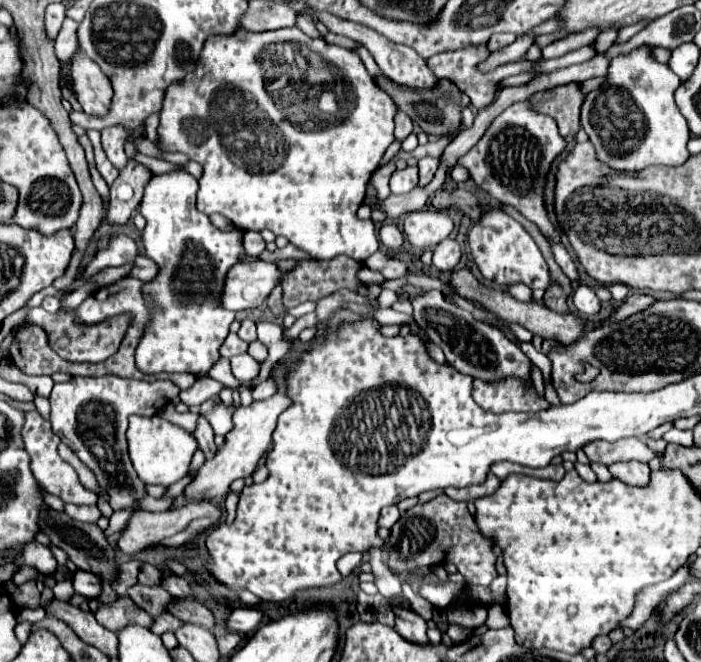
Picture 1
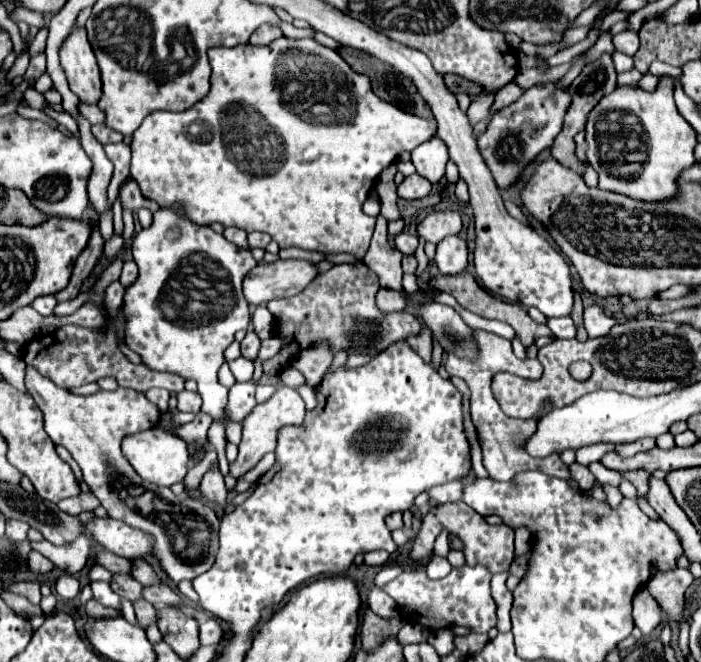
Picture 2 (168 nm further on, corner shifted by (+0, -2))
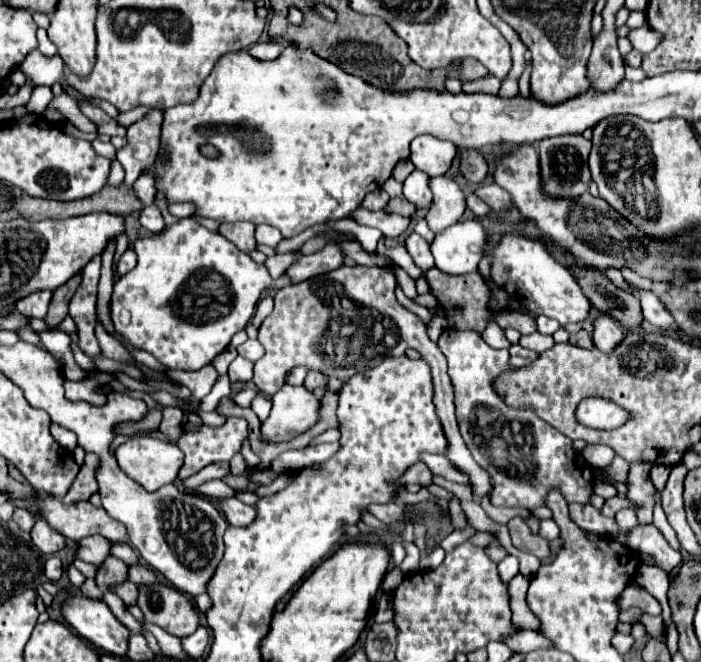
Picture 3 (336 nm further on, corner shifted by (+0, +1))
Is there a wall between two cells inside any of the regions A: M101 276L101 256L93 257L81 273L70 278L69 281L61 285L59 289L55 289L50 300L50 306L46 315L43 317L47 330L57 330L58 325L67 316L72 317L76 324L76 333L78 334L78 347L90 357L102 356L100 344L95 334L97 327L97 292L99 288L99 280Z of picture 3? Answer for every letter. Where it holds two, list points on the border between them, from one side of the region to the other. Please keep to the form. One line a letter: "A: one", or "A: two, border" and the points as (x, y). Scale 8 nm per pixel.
A: two, border (81, 273), (79, 285), (68, 304), (69, 315)

